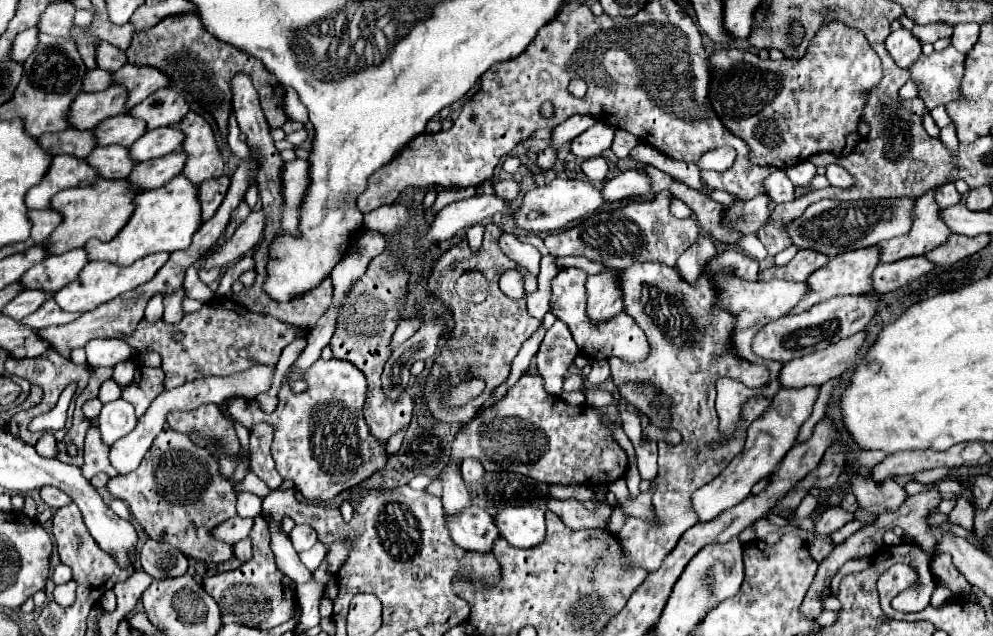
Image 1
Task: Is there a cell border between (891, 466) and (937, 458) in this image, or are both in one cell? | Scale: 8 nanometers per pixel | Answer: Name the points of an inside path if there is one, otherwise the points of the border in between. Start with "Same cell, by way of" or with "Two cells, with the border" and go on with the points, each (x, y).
Same cell, by way of (913, 461)

